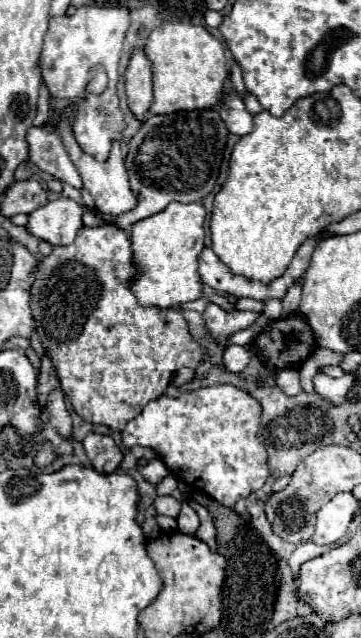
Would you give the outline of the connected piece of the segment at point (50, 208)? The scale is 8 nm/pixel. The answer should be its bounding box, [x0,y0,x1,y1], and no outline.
[26,197,82,245]

